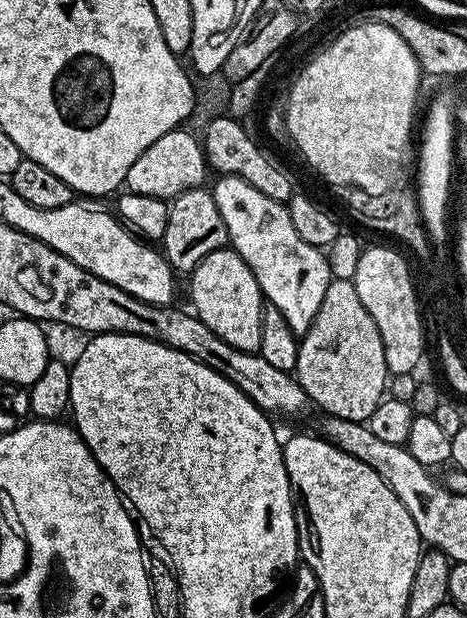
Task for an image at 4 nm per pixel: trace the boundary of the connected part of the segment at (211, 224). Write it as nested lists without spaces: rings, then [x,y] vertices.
[[[209,189],[185,190],[172,199],[169,207],[168,228],[164,228],[160,250],[175,272],[193,272],[200,260],[204,260],[204,256],[227,245],[224,216],[220,216],[220,208],[216,208],[216,200]]]

